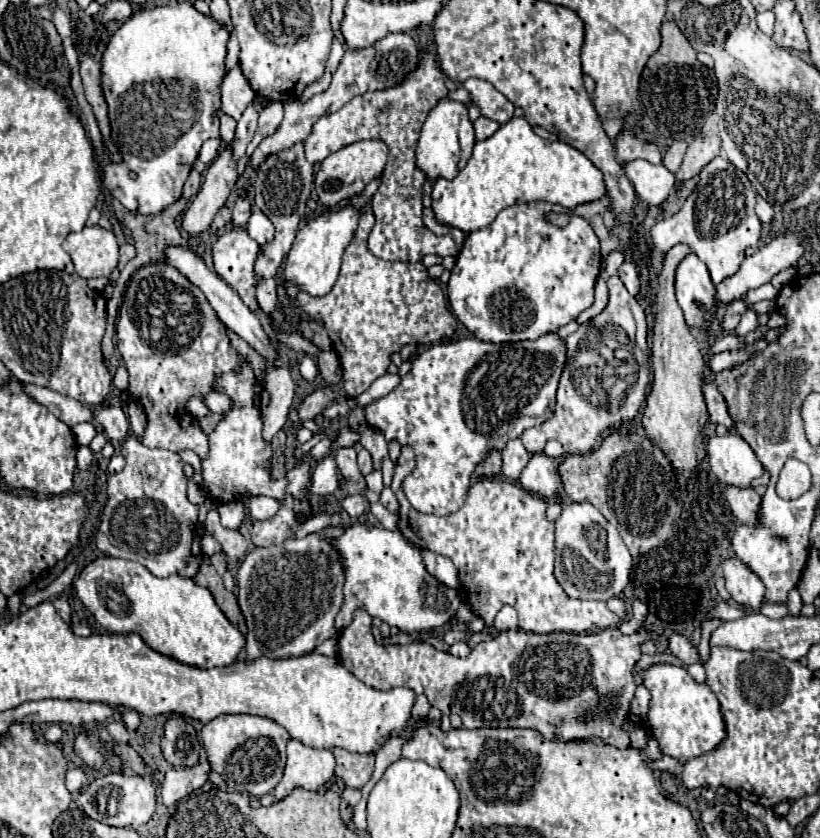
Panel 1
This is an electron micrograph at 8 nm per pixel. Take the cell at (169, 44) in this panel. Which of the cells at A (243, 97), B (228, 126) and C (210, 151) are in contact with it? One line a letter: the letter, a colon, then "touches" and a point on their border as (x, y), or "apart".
A: touches (219, 91)
B: touches (218, 122)
C: touches (203, 142)

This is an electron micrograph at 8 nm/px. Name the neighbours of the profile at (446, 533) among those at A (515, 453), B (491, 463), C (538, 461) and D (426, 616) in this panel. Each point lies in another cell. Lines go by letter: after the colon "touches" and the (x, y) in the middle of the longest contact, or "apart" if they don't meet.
A: touches (509, 480)
B: touches (487, 477)
C: touches (531, 492)
D: touches (408, 540)

